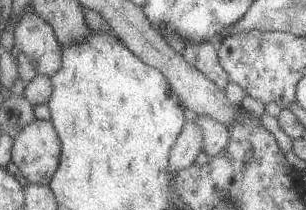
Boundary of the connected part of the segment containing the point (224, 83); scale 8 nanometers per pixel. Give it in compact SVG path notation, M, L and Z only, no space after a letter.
M211 41L210 43L188 42L187 50L184 55L186 59L201 69L208 77L211 77L223 90L230 85L233 79L226 71L221 62L219 54L219 43Z

